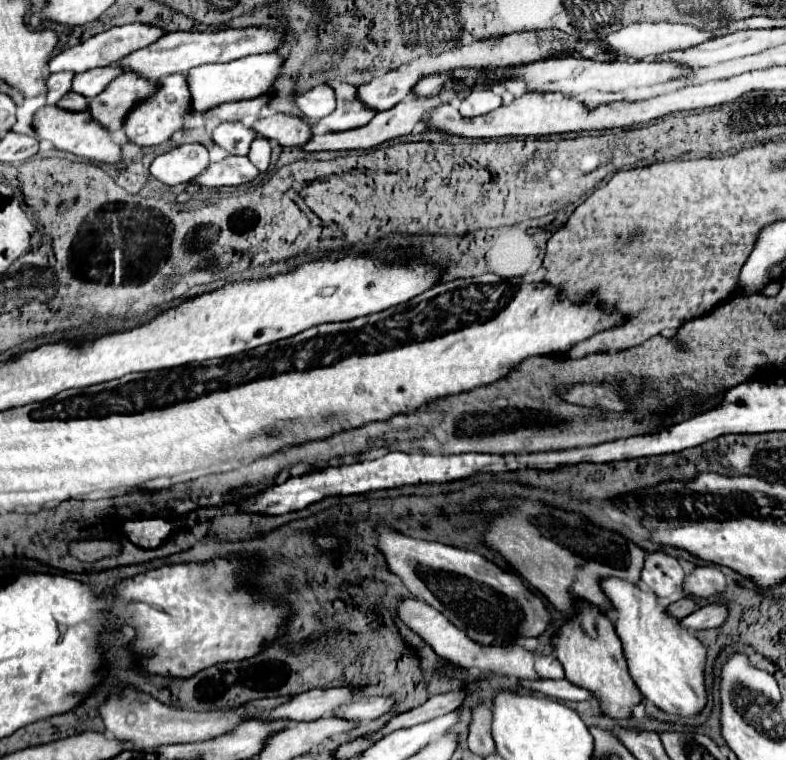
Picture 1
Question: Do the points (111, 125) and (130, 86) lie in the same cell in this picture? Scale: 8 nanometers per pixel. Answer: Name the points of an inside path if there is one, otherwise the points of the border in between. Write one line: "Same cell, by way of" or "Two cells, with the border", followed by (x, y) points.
Same cell, by way of (113, 118), (114, 92)

